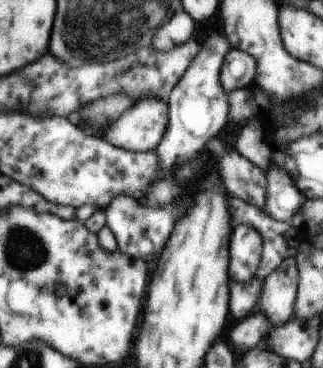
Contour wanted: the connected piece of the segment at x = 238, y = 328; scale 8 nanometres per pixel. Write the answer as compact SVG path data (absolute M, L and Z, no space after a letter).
M257 309L243 320L233 323L228 341L231 341L233 346L244 348L244 351L247 351L262 345L275 326L277 324L268 319L268 316L264 315L263 311Z

